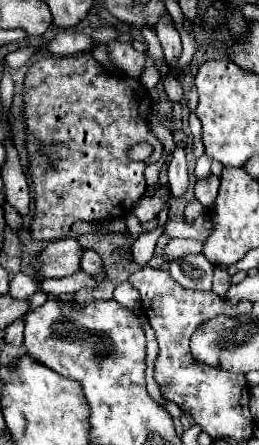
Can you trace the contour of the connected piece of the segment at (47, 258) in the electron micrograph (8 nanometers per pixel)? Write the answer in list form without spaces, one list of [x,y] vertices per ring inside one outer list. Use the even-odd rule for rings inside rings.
[[[74,238],[54,240],[32,260],[30,266],[34,274],[42,280],[64,278],[80,270],[80,256],[82,246],[78,244],[78,240]]]

